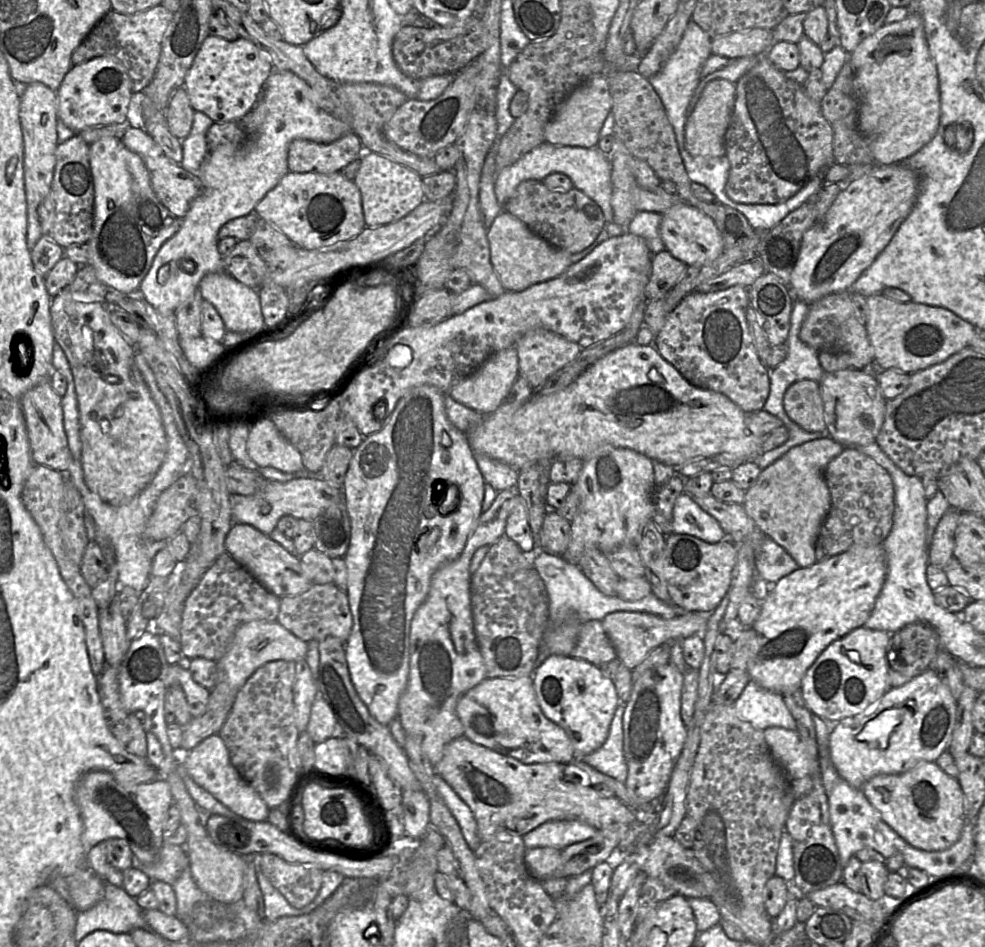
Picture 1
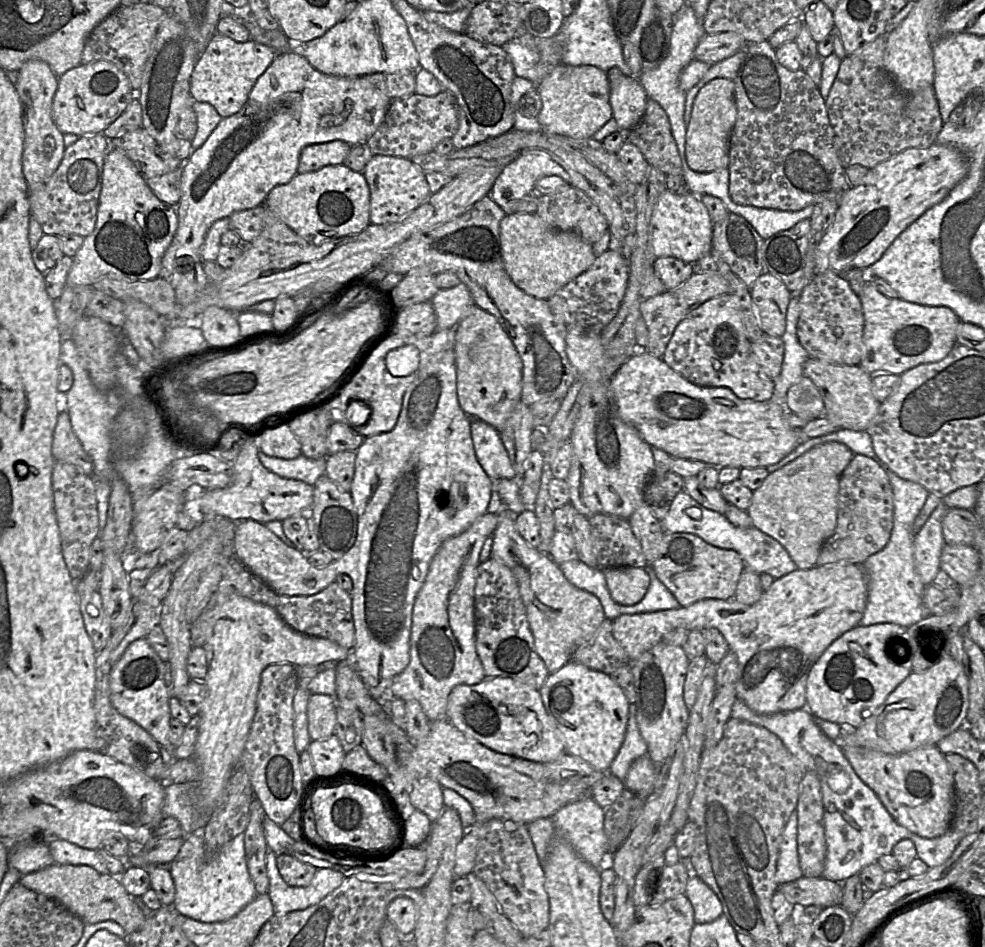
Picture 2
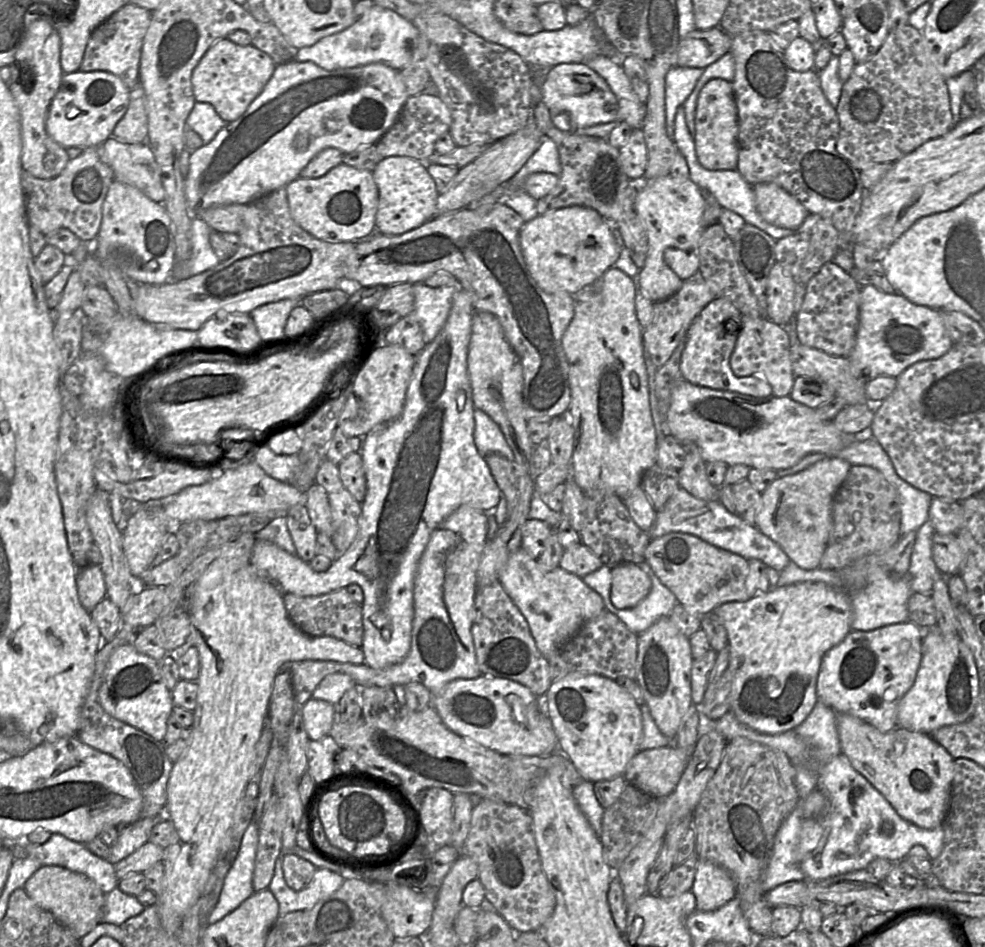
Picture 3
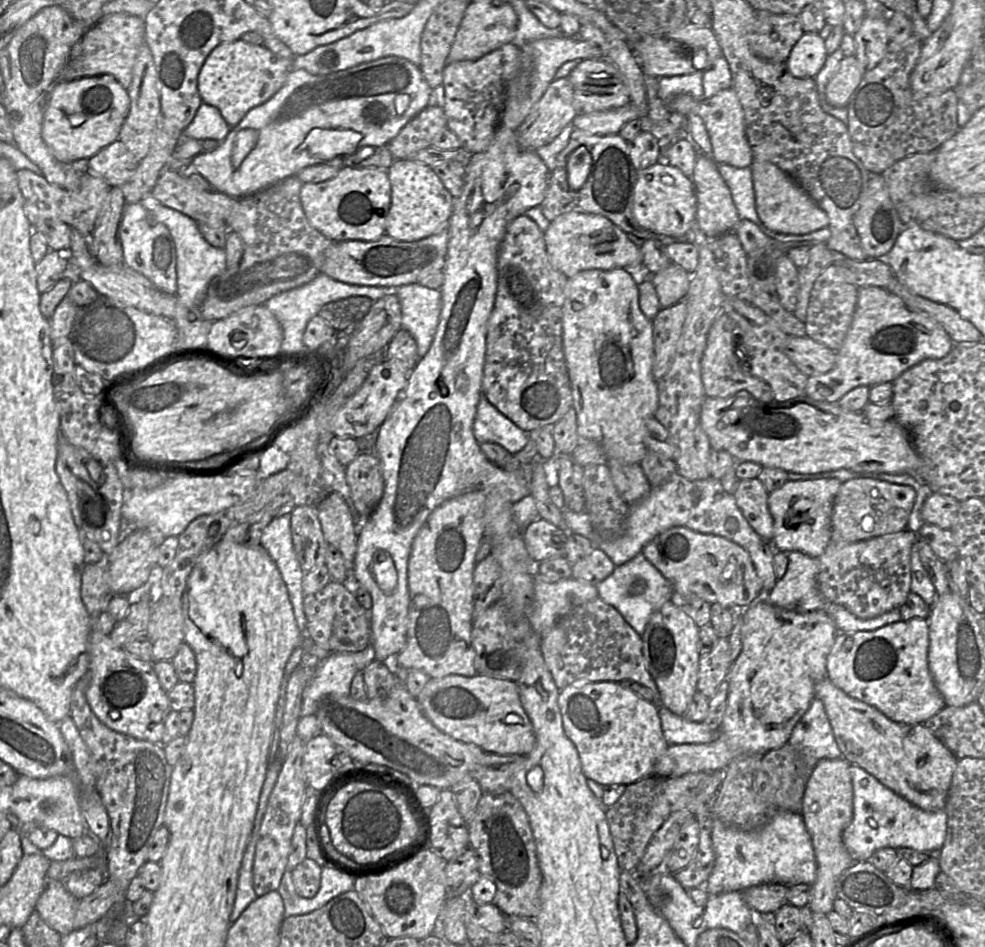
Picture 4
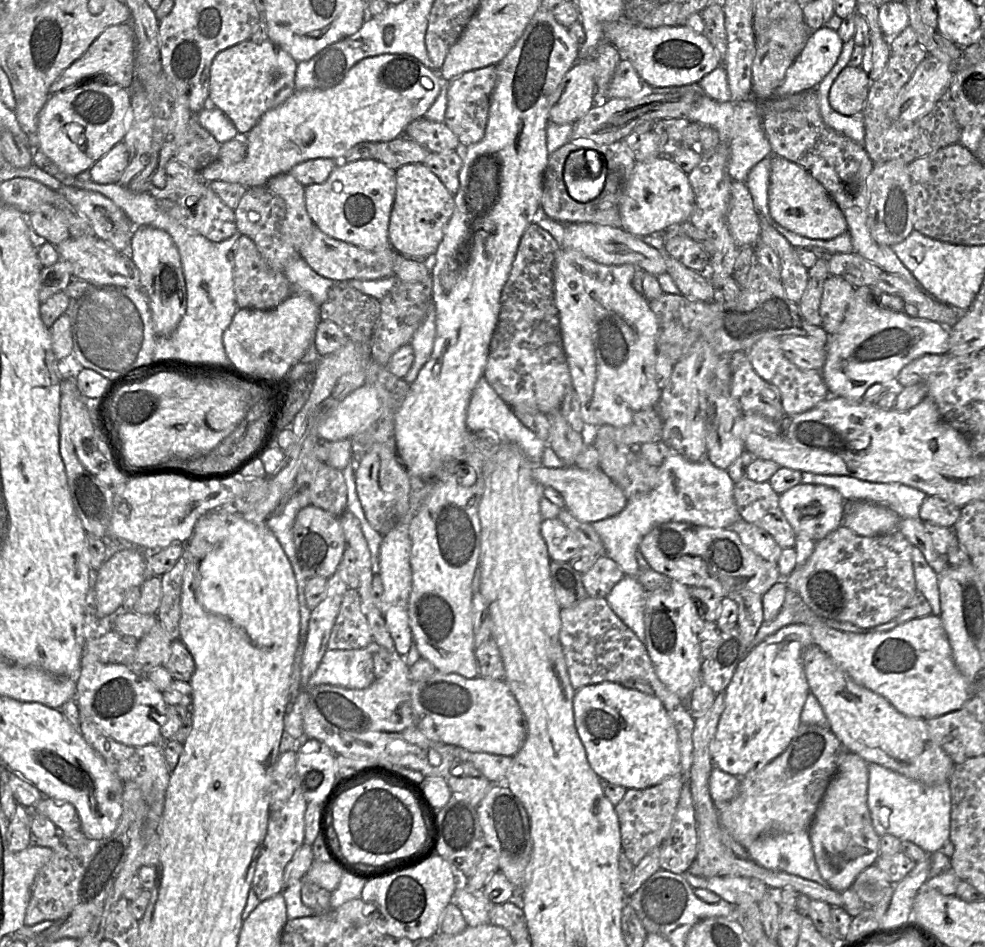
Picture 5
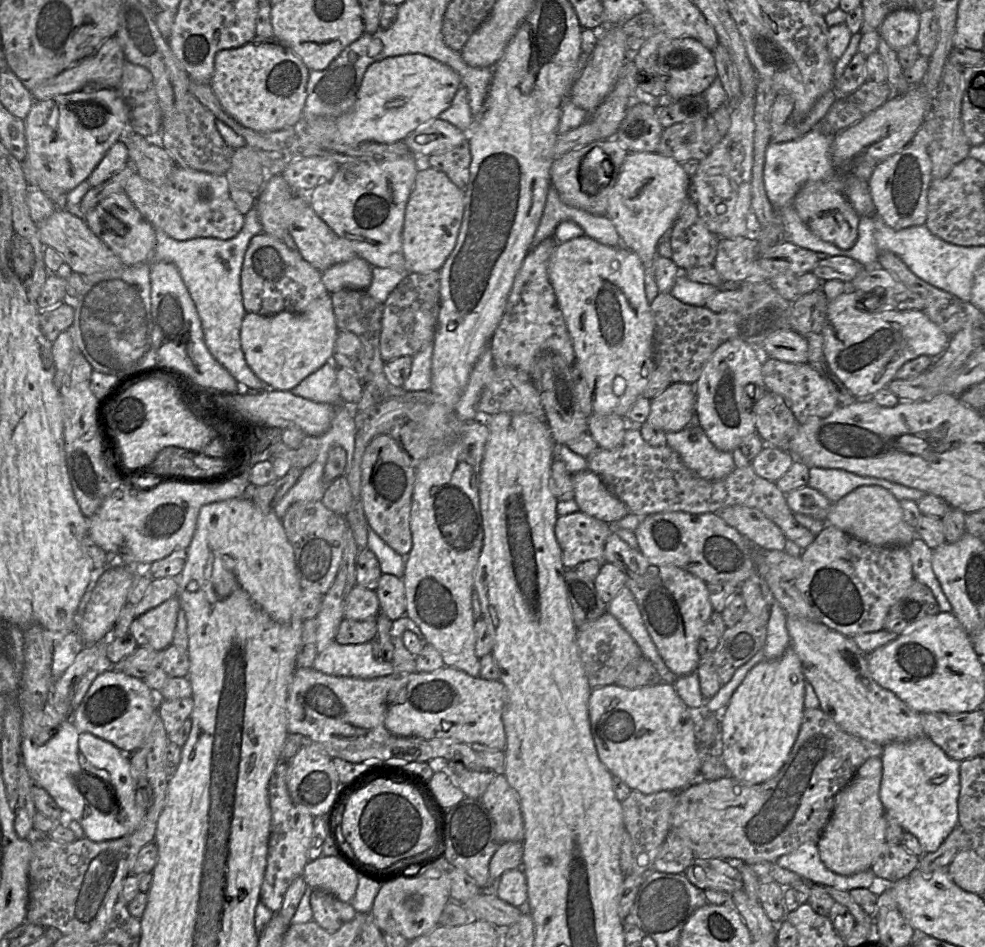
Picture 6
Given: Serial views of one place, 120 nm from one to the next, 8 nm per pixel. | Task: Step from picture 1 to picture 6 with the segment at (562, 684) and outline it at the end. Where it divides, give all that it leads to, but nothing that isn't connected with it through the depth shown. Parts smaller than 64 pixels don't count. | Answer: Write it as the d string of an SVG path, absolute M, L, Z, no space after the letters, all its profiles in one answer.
M661 681L654 686L647 686L635 689L627 689L616 684L610 684L599 688L592 689L588 702L589 720L591 733L595 747L601 762L607 767L614 777L620 778L631 790L643 794L654 794L661 791L679 792L687 786L696 782L700 777L702 759L699 754L696 737L695 722L691 716L690 708L680 698L673 684Z

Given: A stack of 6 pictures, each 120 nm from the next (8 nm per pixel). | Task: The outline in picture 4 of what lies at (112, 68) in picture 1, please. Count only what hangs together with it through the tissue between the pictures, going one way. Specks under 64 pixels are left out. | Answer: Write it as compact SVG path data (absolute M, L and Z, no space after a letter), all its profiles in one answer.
M89 76L59 81L51 90L42 123L42 139L56 160L71 163L89 159L118 140L129 112L127 90L112 76Z

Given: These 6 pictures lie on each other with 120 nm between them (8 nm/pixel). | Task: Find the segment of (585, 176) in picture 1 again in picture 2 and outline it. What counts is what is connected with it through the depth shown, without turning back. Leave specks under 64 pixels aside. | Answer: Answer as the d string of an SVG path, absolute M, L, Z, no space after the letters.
M525 150L502 168L490 196L506 215L513 214L512 202L534 192L536 181L551 175L570 183L570 175L547 151Z

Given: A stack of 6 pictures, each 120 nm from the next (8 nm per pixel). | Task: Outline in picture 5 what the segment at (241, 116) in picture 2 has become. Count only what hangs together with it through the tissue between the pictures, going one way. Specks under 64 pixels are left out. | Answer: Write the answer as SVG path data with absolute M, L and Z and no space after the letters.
M382 54L356 63L340 83L328 89L295 91L284 103L267 111L243 137L247 153L243 161L212 162L199 176L205 182L215 180L237 183L246 188L264 184L269 179L289 171L297 164L317 158L343 160L349 151L361 142L387 142L404 134L407 126L425 116L441 90L439 71L426 67L407 54Z

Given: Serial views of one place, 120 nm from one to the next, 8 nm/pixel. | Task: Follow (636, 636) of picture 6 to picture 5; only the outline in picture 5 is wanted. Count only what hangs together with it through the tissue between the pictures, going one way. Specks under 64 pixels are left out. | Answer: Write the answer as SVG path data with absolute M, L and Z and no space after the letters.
M625 575L606 596L606 601L614 613L643 643L646 640L644 625L646 597L647 591L641 583L628 575Z

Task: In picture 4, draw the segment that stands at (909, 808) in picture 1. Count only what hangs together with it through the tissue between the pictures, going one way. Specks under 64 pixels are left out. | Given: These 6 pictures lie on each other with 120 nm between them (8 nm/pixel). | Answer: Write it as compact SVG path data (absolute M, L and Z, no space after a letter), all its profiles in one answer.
M827 677L817 683L815 696L823 702L842 757L850 764L861 767L884 786L924 811L946 808L958 759L928 729L922 724L902 724L890 720L877 708L848 696Z

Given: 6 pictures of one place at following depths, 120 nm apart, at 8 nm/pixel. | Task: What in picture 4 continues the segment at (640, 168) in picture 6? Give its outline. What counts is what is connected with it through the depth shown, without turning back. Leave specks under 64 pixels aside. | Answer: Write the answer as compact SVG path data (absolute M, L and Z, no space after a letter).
M665 162L655 164L636 171L636 183L633 191L632 213L635 221L641 226L654 233L673 237L686 237L690 235L691 229L696 222L697 198L693 182L690 177L685 176L678 168Z

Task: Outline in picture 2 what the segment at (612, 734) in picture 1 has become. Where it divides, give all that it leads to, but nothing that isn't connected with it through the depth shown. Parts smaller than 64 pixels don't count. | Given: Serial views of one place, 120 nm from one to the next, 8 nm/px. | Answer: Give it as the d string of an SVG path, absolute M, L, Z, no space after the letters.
M629 703L629 718L625 739L609 768L609 772L624 781L631 765L640 757L647 755L647 750L648 746L637 725L635 704Z

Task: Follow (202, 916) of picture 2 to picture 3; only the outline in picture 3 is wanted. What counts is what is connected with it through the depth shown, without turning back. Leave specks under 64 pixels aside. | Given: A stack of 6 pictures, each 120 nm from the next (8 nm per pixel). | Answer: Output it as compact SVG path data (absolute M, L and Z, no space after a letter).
M251 821L243 834L236 858L224 877L219 899L207 923L220 921L253 895L253 874L259 841L257 822Z

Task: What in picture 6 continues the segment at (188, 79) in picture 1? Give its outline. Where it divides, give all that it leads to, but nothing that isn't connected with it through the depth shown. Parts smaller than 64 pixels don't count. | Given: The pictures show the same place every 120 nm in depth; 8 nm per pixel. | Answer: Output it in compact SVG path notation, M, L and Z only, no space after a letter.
M256 36L238 48L219 50L214 58L212 90L225 111L242 126L254 131L280 131L295 127L303 118L310 70L284 42Z

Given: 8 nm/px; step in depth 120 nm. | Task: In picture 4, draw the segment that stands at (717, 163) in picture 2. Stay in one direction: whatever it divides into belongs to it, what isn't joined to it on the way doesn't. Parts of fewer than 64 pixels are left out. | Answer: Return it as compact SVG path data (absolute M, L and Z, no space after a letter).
M733 88L721 90L716 95L701 102L699 116L707 129L711 146L712 158L716 163L742 168L749 167L753 154L745 131L745 117L742 106Z

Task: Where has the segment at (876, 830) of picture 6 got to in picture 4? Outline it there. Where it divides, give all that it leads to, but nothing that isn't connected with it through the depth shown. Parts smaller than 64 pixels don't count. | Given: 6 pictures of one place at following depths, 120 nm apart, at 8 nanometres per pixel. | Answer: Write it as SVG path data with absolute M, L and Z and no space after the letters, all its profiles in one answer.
M844 757L818 762L807 782L800 814L812 839L817 863L816 880L812 885L808 906L813 913L828 914L833 910L833 903L837 898L837 879L856 862L845 848L842 839L844 830L853 818L850 763Z

